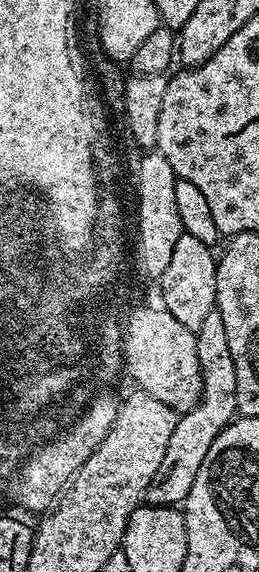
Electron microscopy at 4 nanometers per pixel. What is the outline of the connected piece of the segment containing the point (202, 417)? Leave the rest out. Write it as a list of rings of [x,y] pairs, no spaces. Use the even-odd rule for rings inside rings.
[[[208,311],[195,341],[199,366],[203,371],[203,398],[194,411],[180,415],[175,421],[173,438],[169,438],[158,478],[151,483],[145,497],[146,503],[151,506],[175,506],[186,501],[188,490],[197,478],[197,470],[201,470],[201,462],[205,462],[205,454],[209,454],[209,446],[213,446],[219,433],[237,412],[233,360],[225,342],[225,328],[218,312]]]

